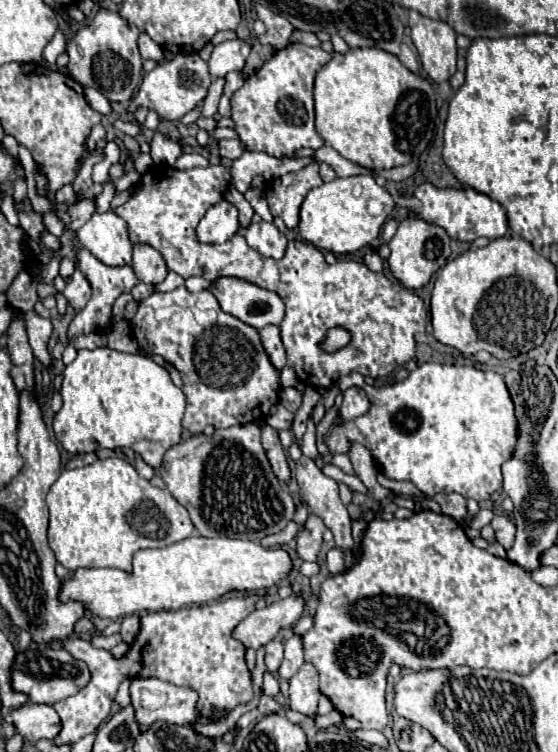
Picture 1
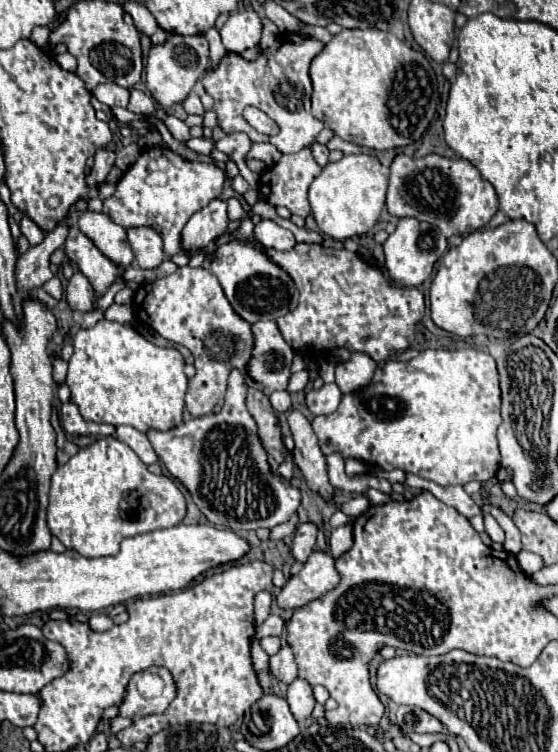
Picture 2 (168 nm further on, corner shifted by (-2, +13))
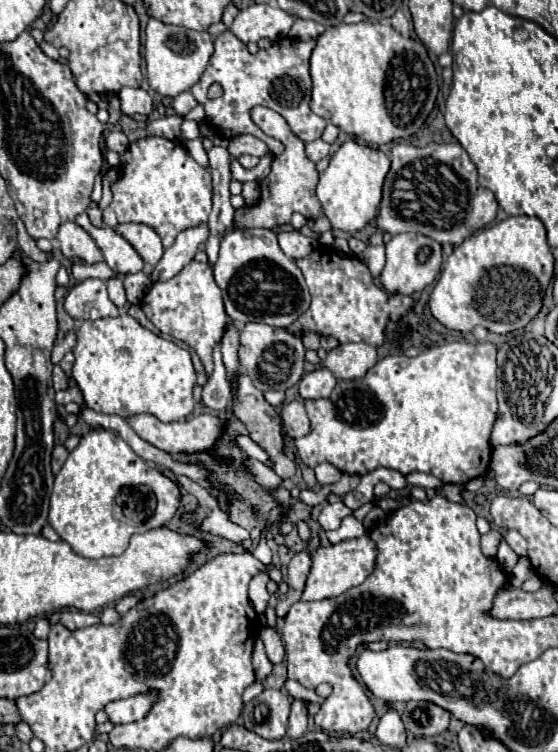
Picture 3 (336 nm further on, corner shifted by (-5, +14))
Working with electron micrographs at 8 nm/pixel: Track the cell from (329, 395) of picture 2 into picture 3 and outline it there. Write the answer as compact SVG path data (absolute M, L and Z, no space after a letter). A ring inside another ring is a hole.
M319 368L301 378L299 394L301 394L301 398L329 396L329 392L335 388L335 384L337 384L337 378L327 368Z

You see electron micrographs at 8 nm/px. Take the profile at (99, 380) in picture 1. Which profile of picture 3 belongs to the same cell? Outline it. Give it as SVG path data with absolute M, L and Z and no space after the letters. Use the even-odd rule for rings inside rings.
M121 312L117 318L85 320L77 330L77 344L73 348L73 354L73 378L85 398L85 404L95 412L117 414L121 418L147 412L157 416L161 422L185 420L193 412L193 388L197 384L197 376L189 350L153 334L125 312Z

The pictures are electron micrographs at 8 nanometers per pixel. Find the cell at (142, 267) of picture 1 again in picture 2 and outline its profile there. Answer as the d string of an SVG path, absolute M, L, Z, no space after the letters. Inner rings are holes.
M146 227L128 229L128 243L142 269L156 269L166 259L166 253L162 249L162 237L154 233L154 229Z

